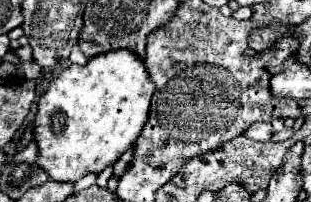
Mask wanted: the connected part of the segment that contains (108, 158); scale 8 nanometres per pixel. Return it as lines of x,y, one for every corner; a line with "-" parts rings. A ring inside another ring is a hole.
127,49
93,57
83,67
81,65
67,67
55,81
51,81
47,93
37,103
33,141
37,143
39,149
39,167
47,171
51,181
75,183
87,173
101,173
105,167
115,165
115,161
133,145
143,125
147,123
153,91
155,85
151,83
143,61

